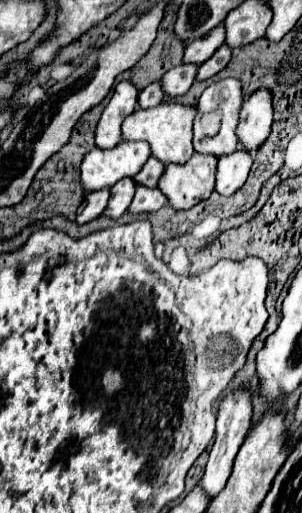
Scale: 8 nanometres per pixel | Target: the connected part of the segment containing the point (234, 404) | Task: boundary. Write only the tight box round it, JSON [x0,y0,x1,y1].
[202,390,252,496]

